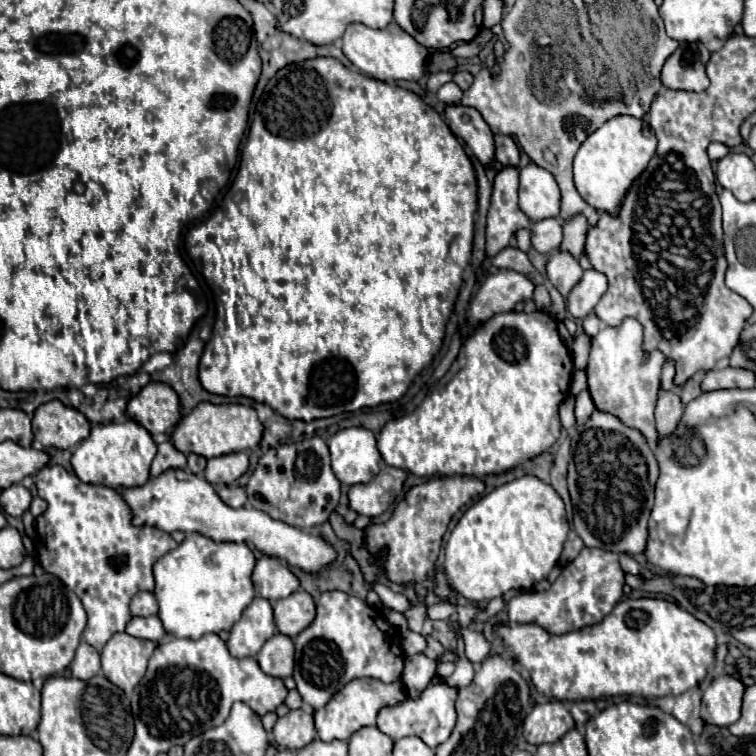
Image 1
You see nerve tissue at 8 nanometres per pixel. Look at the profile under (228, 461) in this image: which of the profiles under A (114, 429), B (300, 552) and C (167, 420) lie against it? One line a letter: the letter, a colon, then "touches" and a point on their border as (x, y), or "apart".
A: apart
B: touches (208, 482)
C: apart

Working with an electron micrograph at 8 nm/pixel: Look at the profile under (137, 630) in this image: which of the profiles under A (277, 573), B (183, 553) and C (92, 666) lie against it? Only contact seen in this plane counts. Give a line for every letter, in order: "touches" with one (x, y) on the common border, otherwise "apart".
A: apart
B: touches (162, 625)
C: apart

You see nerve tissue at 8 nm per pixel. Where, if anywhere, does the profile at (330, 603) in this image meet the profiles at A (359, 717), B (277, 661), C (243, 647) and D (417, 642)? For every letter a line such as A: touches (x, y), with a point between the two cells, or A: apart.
A: touches (355, 679)
B: touches (293, 658)
C: apart
D: touches (403, 649)

